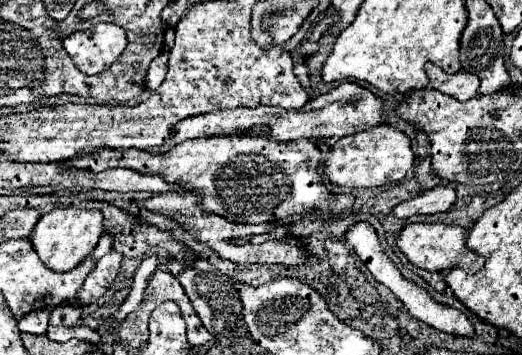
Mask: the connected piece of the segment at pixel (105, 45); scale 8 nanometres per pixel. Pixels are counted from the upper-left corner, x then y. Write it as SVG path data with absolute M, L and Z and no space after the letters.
M98 23L62 39L74 65L86 75L106 71L126 47L126 33L114 23Z

